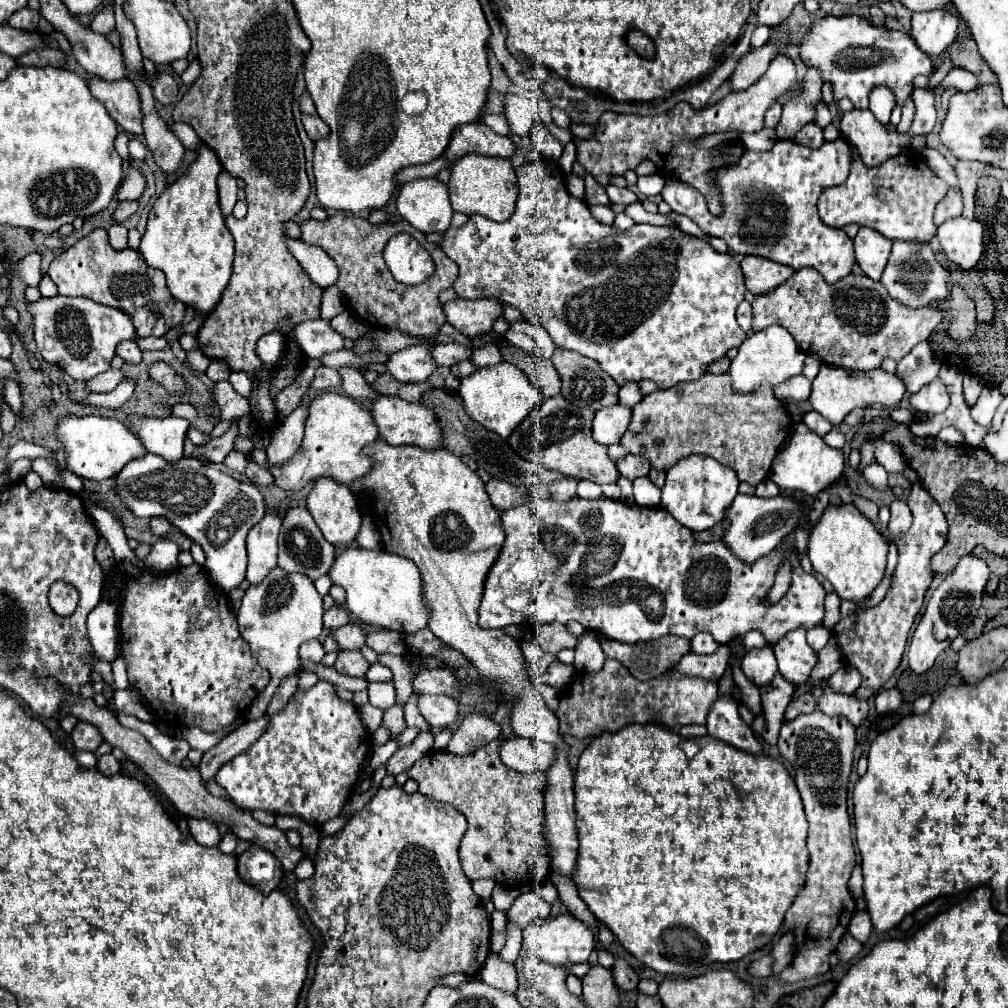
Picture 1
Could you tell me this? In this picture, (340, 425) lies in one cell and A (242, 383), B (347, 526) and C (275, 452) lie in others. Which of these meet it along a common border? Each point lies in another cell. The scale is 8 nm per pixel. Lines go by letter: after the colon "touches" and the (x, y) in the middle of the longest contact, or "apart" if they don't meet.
A: apart
B: touches (332, 479)
C: touches (301, 441)

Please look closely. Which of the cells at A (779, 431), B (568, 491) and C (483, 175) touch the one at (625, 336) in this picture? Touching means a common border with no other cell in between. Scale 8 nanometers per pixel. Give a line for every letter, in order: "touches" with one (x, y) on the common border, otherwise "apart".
A: touches (682, 382)
B: apart
C: touches (514, 208)

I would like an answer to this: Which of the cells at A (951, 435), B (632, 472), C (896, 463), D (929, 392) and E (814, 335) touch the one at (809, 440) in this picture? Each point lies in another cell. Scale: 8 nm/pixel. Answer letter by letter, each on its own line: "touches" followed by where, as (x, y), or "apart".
A: apart
B: apart
C: apart
D: apart
E: apart

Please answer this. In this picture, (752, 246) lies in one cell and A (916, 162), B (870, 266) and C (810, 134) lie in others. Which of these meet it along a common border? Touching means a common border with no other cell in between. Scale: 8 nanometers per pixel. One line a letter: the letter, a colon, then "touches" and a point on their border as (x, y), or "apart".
A: touches (828, 188)
B: touches (854, 251)
C: touches (808, 146)

